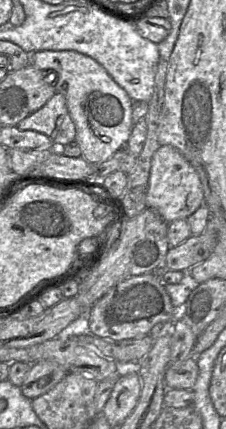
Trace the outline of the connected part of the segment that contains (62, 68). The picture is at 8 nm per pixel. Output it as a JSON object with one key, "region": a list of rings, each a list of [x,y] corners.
{"region":[[[41,50],[32,54],[31,64],[39,70],[56,71],[55,91],[65,97],[69,115],[75,124],[75,141],[81,149],[81,157],[91,164],[100,164],[111,158],[118,150],[126,148],[134,126],[132,121],[133,100],[100,63],[73,50]]]}

